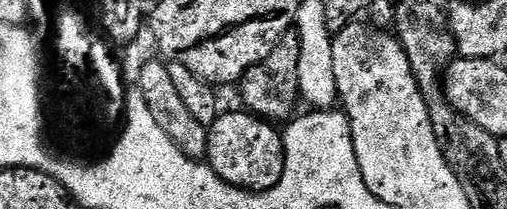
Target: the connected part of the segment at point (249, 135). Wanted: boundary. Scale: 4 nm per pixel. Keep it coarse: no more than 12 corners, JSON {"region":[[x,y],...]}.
{"region":[[245,110],[206,132],[210,168],[239,191],[272,189],[286,150]]}

